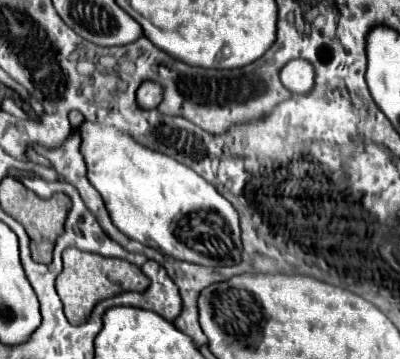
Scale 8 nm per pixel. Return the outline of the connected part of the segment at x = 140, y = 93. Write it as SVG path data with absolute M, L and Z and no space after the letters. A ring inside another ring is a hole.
M143 82L137 90L137 106L151 110L159 102L161 102L161 86L157 86L155 82Z

